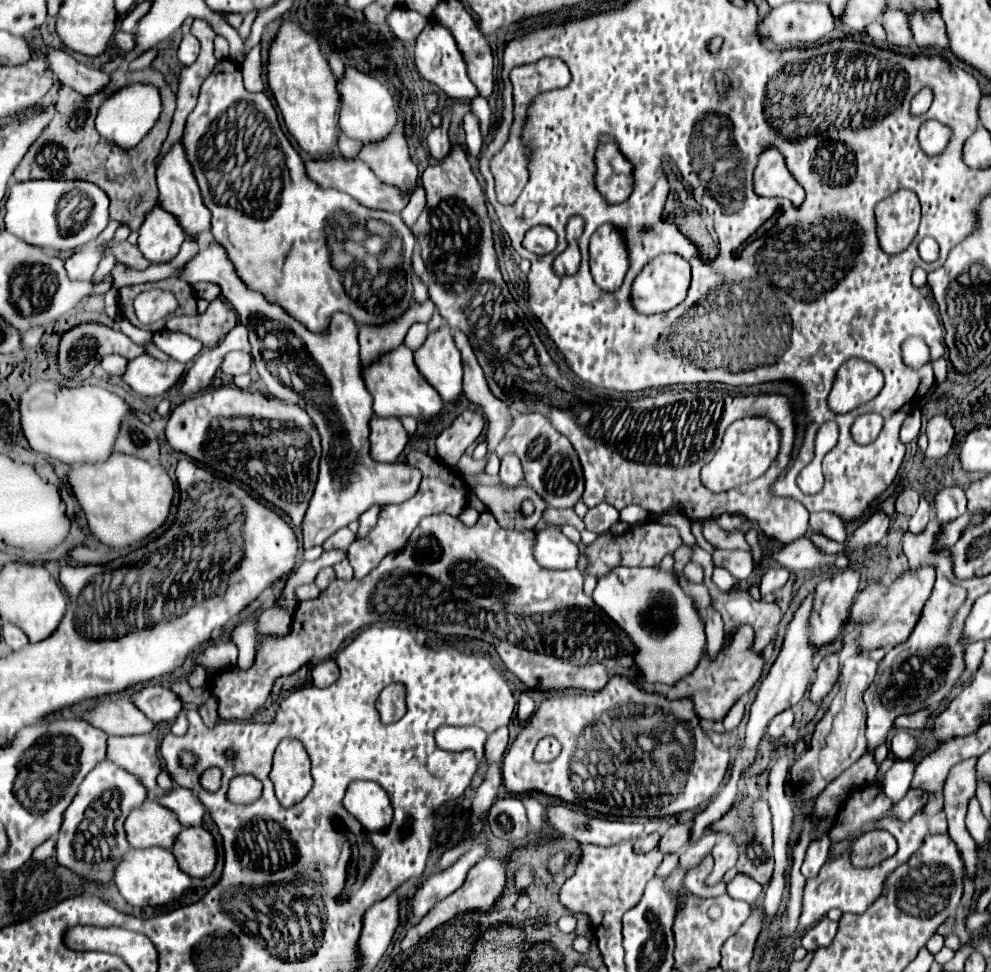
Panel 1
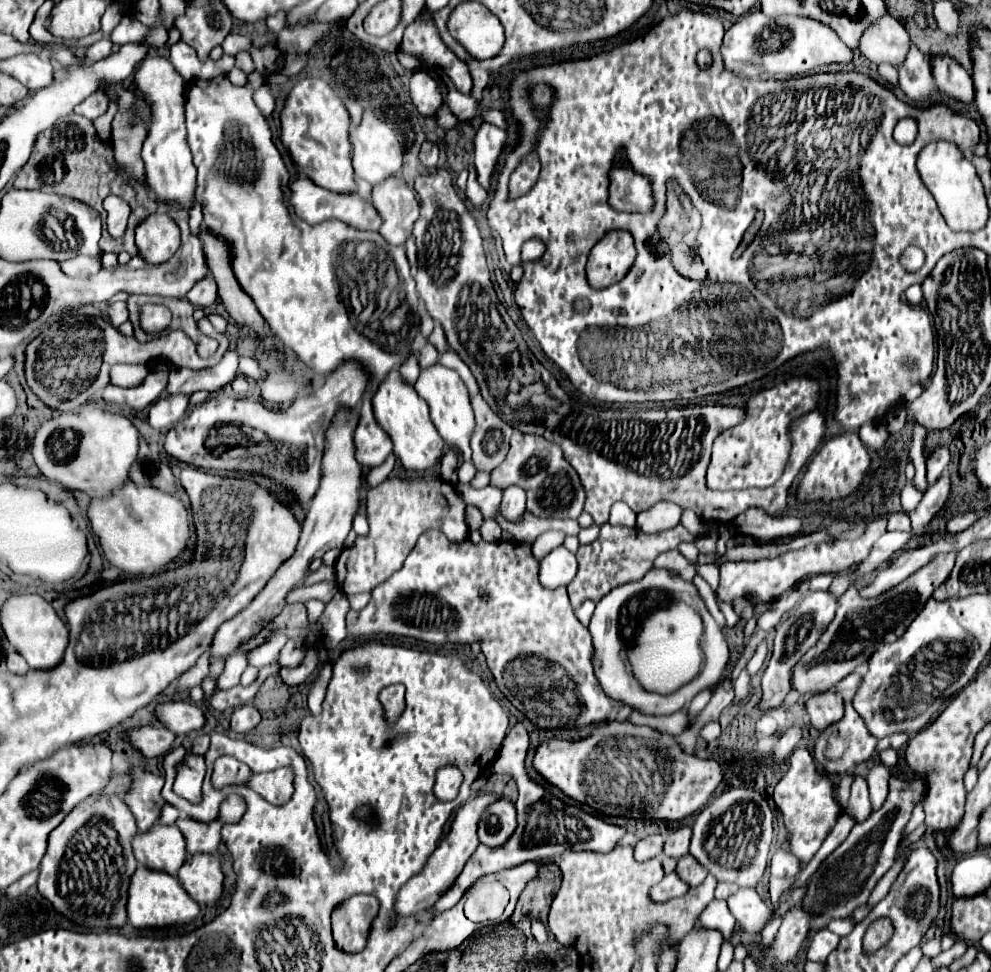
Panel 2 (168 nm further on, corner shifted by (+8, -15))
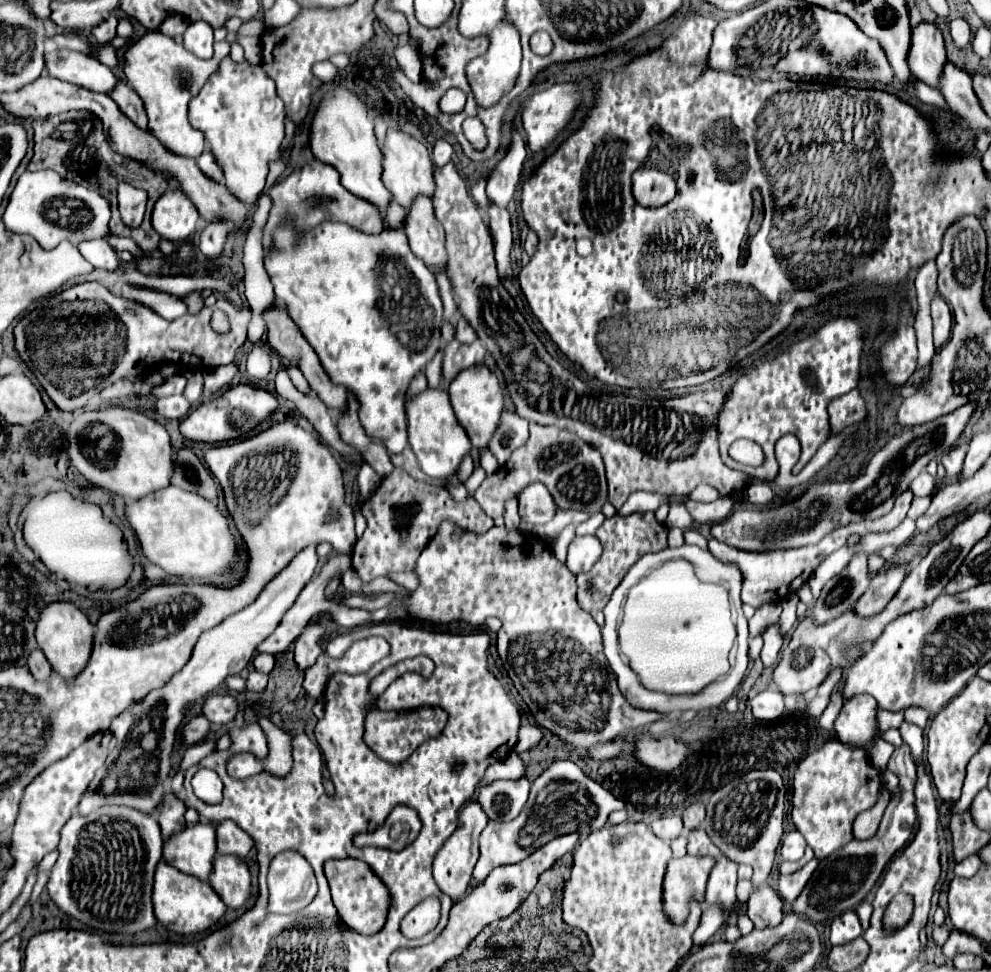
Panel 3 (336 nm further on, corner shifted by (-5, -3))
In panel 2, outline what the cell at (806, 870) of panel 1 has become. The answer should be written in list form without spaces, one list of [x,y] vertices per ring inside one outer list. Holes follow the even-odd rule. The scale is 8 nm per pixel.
[[[777,849],[773,859],[771,859],[771,867],[769,867],[773,877],[785,877],[785,875],[793,875],[797,877],[797,873],[801,871],[799,867],[799,859],[795,859],[795,855],[791,855],[789,851]]]

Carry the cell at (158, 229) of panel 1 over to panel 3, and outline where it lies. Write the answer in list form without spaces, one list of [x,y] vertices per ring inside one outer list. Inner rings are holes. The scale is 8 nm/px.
[[[168,189],[154,205],[152,227],[162,239],[180,243],[188,239],[198,225],[198,211],[194,203],[182,193]]]

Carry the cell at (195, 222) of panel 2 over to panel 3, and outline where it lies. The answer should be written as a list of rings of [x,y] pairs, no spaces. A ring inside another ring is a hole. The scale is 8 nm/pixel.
[[[204,151],[204,155],[198,157],[198,167],[200,167],[200,171],[204,171],[204,175],[208,175],[208,179],[216,179],[216,183],[224,181],[222,169],[216,165],[214,157],[208,151]]]

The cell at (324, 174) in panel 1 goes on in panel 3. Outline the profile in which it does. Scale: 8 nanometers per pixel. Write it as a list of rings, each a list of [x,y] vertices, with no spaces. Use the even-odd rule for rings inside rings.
[[[312,161],[298,171],[292,171],[288,177],[284,177],[280,183],[276,183],[268,193],[274,201],[274,207],[270,211],[270,219],[266,223],[264,237],[262,237],[262,245],[268,249],[272,247],[270,233],[282,219],[294,221],[296,227],[300,227],[300,229],[314,227],[322,221],[348,223],[350,227],[356,227],[364,233],[378,233],[380,229],[384,229],[384,219],[382,219],[380,209],[372,207],[368,201],[362,201],[360,197],[356,197],[348,189],[344,189],[340,185],[338,171],[320,161]]]

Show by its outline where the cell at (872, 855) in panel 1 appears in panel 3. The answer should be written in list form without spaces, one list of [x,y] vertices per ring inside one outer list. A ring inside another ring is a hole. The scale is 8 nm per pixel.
[[[904,745],[892,753],[888,769],[900,779],[902,793],[890,797],[890,803],[884,811],[884,817],[880,821],[876,835],[872,835],[870,839],[864,839],[864,841],[852,839],[852,843],[844,845],[840,851],[834,851],[824,861],[820,861],[812,879],[808,881],[808,885],[804,887],[804,891],[792,905],[792,909],[798,915],[802,915],[810,921],[826,921],[826,919],[834,919],[842,911],[856,909],[866,899],[866,895],[870,893],[874,883],[880,879],[880,875],[884,873],[890,859],[898,851],[902,851],[908,845],[908,841],[912,839],[912,831],[916,825],[916,805],[914,805],[916,777],[914,777],[914,763],[912,763],[910,755],[904,755]]]

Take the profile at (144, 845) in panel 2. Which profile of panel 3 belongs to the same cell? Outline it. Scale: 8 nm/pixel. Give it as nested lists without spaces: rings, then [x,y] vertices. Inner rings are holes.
[[[200,819],[198,823],[188,823],[180,835],[172,835],[172,839],[164,839],[162,857],[166,863],[176,867],[182,873],[196,875],[198,879],[206,879],[212,871],[212,857],[216,853],[216,833],[214,825],[208,819]]]

